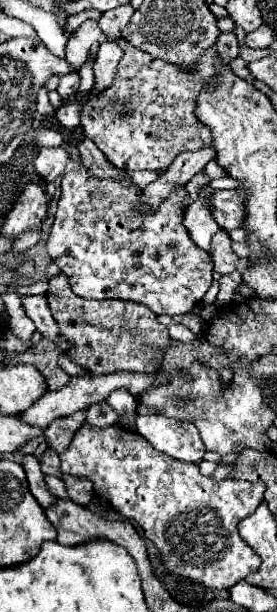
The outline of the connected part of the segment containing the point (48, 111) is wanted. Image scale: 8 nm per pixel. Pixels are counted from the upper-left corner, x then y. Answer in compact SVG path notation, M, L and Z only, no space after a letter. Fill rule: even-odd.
M45 87L39 91L39 97L37 97L37 111L39 111L41 115L45 115L45 117L55 115L55 109L53 109L49 97L47 97L47 89L45 89Z

